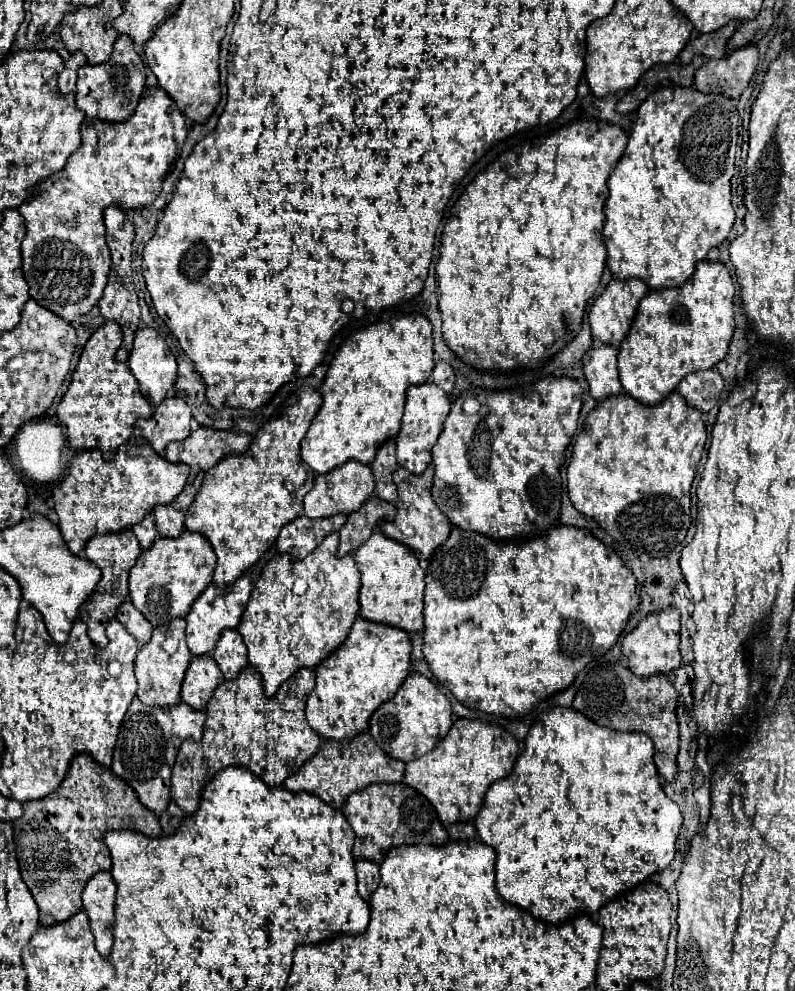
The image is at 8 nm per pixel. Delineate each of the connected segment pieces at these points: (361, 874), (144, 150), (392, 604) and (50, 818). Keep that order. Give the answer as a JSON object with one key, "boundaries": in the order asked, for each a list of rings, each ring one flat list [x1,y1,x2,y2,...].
{"boundaries":[[[367,860,357,862,357,886,359,886,359,894,365,902,369,902,371,894,377,890,379,886,379,866,377,864,367,864]],[[147,88,129,120,103,122,85,118,81,124,81,136,81,146,71,154,65,168,29,188,27,198,19,208,19,214,25,218,27,226,27,236,21,244,21,258,29,294,39,306,47,308,69,324,79,316,85,316,99,302,99,296,107,284,111,258,105,244,103,210,107,206,135,210,147,208,155,202,161,192,161,182,187,138,187,122,163,88]],[[379,530,359,552,355,552,355,562,361,572,361,616,371,622,387,624,401,628,409,634,423,632,423,592,425,592,425,574,413,552,395,544]],[[85,754,75,756,67,778,55,794,23,808,23,818,13,824,17,860,21,878,39,906,39,922,43,926,65,922,83,910,81,892,89,878,97,872,111,870,111,852,103,842,105,832,135,830,149,838,161,836,157,816,137,800,135,790,107,766,93,762]]]}

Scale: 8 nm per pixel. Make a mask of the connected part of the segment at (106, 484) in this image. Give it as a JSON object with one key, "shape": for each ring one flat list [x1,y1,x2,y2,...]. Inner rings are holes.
{"shape":[[147,444,121,445,112,460,103,460,99,450,87,450,87,452,77,452,69,464,67,476,53,488,53,502,55,502,55,512,59,516,59,528,63,534,63,540,67,548,79,556,83,552,87,540,95,534,119,534,135,524,139,524,145,514,149,514,155,506,159,504,171,504,181,490,187,484,187,478,191,474,191,468,185,464,171,464,163,460,159,454,151,452]]}

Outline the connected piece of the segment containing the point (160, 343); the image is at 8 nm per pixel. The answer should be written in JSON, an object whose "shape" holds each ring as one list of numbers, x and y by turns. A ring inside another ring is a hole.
{"shape":[[139,328,139,332,135,332,127,366,139,382,143,398,147,398,151,406,165,400,177,378,175,356,153,328]]}

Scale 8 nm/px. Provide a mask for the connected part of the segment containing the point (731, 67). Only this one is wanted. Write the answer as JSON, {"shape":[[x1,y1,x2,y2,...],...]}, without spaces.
{"shape":[[755,46,741,48,723,60,705,60,695,74,695,88,703,94,715,92,737,100,749,86,757,62,759,54]]}

